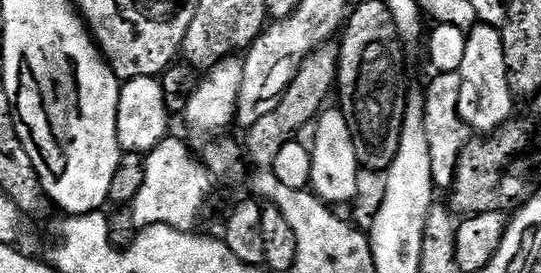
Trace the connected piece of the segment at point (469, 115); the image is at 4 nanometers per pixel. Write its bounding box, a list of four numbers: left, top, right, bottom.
[456,24,514,132]

